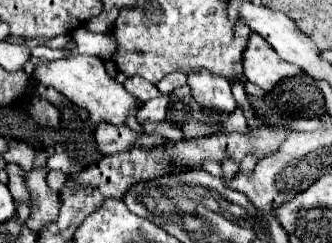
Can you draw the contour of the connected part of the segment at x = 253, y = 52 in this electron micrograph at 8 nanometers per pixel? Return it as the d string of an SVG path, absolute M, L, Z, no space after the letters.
M250 34L250 42L244 52L244 76L248 82L270 92L282 78L298 74L302 74L298 66L284 62L264 38L260 38L258 34Z

